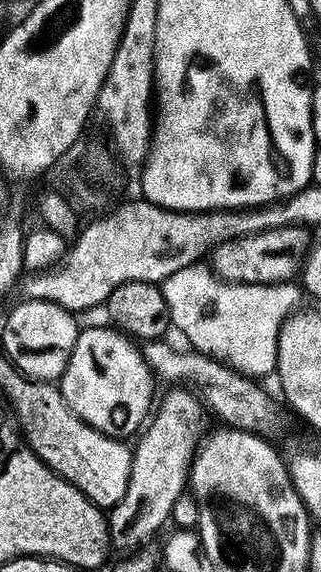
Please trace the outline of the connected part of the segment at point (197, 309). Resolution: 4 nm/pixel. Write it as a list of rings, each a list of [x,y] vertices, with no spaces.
[[[194,264],[191,268],[180,270],[172,274],[166,283],[161,285],[162,293],[170,307],[170,323],[175,329],[179,328],[193,347],[214,360],[229,364],[235,372],[251,378],[273,377],[278,366],[278,339],[282,333],[282,326],[294,314],[298,304],[304,297],[301,287],[291,286],[289,283],[260,285],[230,283],[217,275],[210,266]]]

